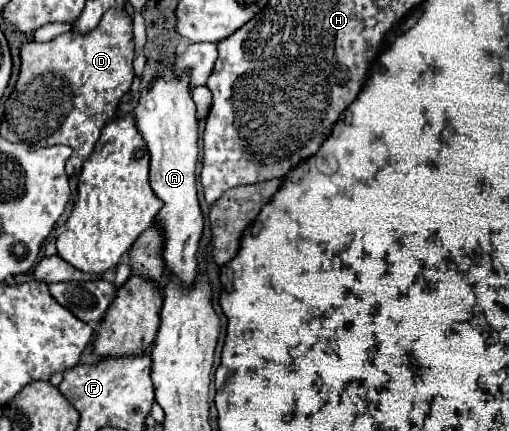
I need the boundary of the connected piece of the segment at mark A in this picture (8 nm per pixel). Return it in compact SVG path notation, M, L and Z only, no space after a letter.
M173 67L169 69L169 77L155 77L149 91L141 95L139 105L135 107L135 125L151 153L151 189L163 201L163 209L157 215L157 223L163 227L165 233L163 259L167 275L177 275L185 285L189 285L197 275L195 251L199 249L203 233L203 213L199 209L195 175L199 159L197 105L191 97L191 73L175 73Z

